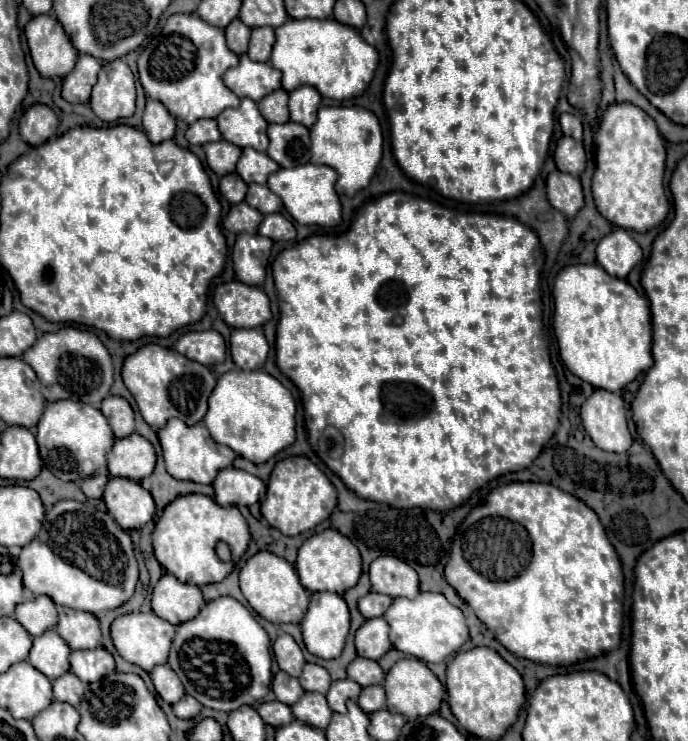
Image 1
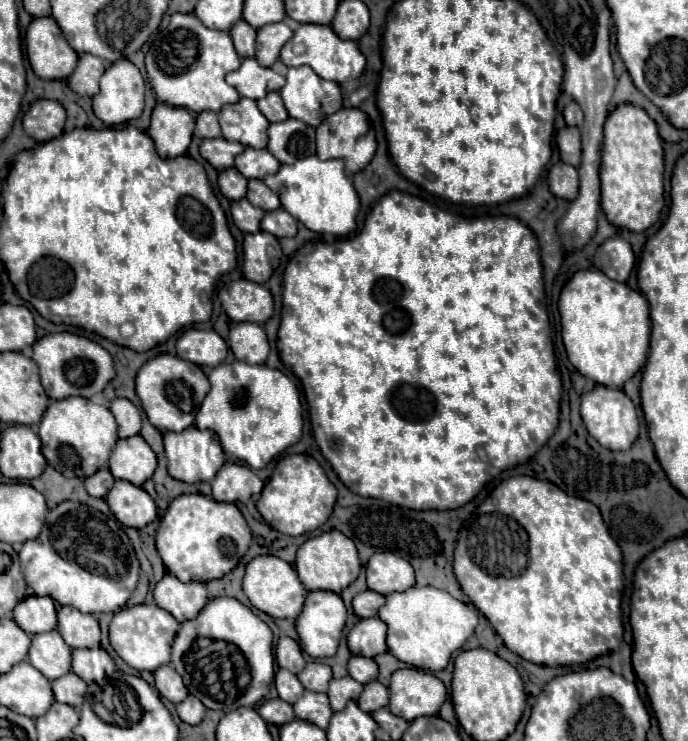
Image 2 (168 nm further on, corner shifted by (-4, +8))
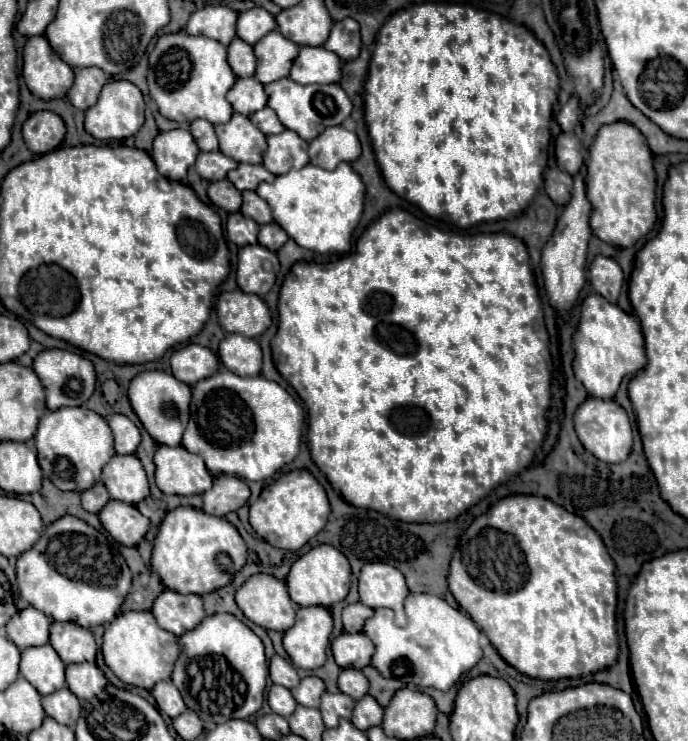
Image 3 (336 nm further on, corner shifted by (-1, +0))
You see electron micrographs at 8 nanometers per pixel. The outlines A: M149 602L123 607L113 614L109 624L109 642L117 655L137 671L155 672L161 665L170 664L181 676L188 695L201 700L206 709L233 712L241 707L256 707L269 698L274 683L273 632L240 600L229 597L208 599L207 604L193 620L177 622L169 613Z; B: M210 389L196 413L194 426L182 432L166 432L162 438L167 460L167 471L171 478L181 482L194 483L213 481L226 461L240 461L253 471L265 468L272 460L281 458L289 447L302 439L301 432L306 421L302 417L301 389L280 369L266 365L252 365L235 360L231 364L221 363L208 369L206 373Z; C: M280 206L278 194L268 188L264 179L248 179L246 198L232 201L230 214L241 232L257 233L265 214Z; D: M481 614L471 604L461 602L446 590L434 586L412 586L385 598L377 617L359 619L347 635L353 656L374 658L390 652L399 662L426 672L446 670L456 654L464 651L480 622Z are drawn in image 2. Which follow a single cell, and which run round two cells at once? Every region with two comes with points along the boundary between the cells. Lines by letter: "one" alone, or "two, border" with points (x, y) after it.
A: two, border (180, 623), (172, 641), (170, 663)
B: two, border (194, 424), (201, 430), (210, 429), (217, 436), (226, 460)
C: two, border (246, 196), (256, 205), (265, 213)
D: two, border (377, 617), (386, 626), (386, 638), (384, 641), (388, 650)

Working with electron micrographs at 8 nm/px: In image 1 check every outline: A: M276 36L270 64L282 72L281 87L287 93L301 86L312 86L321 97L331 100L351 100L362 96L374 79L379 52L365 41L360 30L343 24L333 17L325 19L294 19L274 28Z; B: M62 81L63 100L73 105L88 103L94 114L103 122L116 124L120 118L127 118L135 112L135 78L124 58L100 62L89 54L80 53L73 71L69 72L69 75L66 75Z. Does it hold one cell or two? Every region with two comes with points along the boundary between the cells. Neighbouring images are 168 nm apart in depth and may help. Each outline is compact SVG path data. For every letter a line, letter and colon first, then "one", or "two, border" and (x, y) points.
A: one
B: two, border (102, 62), (96, 82), (91, 88), (88, 102)

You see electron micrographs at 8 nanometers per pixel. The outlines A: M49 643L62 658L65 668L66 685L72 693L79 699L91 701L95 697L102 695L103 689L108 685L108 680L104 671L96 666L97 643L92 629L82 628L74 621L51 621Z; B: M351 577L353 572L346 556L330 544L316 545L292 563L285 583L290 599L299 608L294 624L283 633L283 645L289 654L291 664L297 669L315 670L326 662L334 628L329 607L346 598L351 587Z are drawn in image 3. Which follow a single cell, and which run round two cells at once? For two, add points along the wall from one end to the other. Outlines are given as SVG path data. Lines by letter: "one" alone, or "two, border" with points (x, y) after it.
A: two, border (94, 663), (81, 661), (66, 665)
B: two, border (299, 607), (324, 605), (328, 608)

